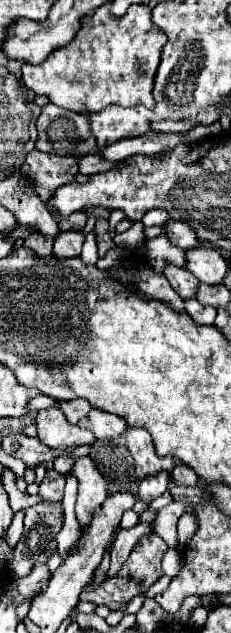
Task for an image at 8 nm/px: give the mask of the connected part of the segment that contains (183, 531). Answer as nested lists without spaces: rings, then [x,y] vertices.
[[[181,515],[179,523],[177,523],[177,535],[179,535],[179,541],[177,541],[175,549],[181,551],[181,549],[189,543],[189,537],[193,537],[195,527],[197,527],[197,525],[195,525],[195,521],[193,521],[191,515]]]

